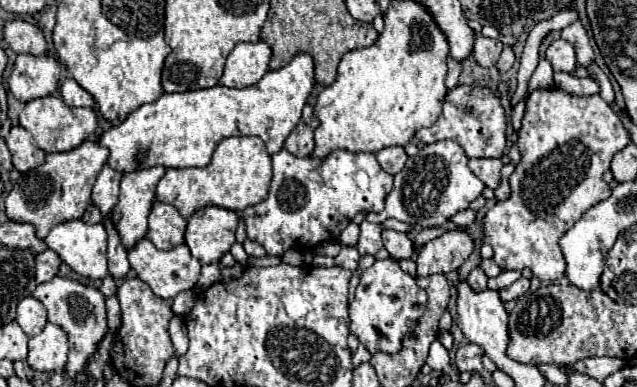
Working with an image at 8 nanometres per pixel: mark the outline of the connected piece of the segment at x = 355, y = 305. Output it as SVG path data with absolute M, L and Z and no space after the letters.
M376 260L370 268L360 276L360 284L356 288L354 302L348 308L350 314L350 332L354 332L360 342L374 352L398 352L400 340L412 330L416 320L426 310L426 292L416 286L414 278L402 272L396 260Z

